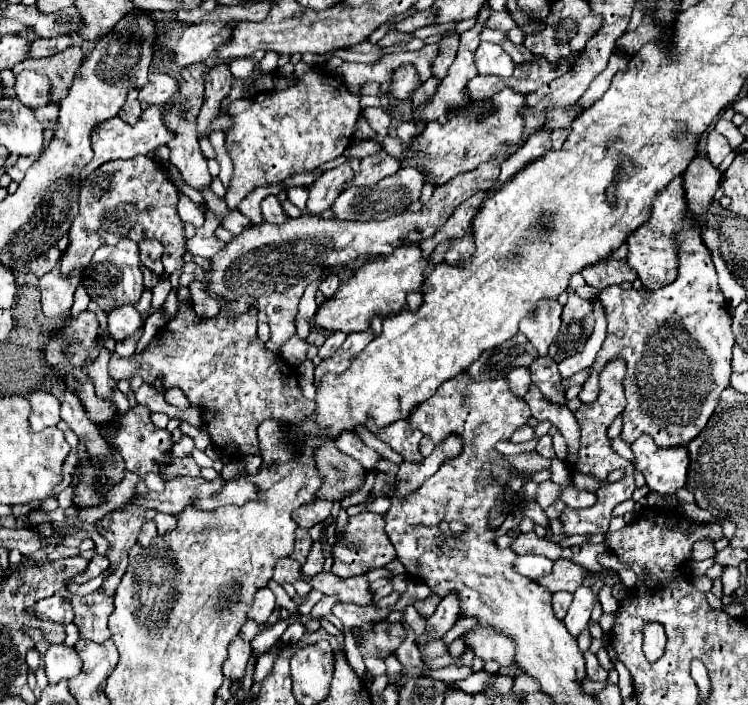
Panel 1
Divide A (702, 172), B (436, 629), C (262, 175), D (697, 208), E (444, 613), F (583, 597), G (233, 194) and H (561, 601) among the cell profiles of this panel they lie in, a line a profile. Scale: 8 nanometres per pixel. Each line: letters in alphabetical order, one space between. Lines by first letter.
A D
B E
C G
F
H

